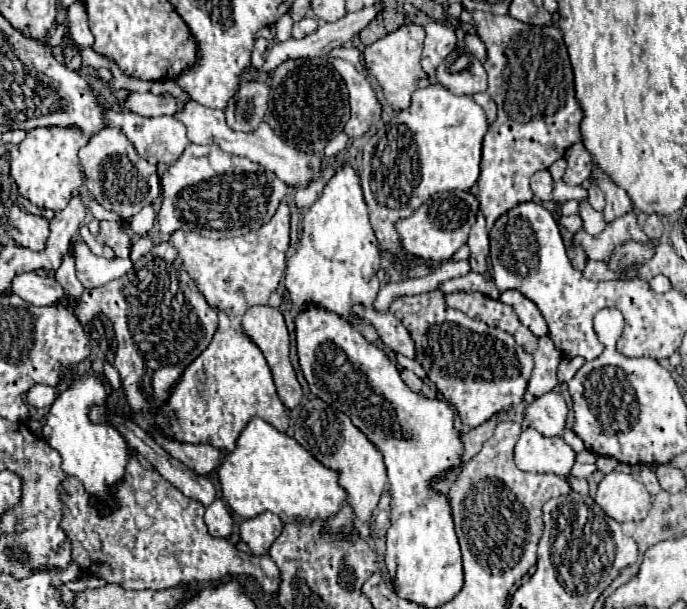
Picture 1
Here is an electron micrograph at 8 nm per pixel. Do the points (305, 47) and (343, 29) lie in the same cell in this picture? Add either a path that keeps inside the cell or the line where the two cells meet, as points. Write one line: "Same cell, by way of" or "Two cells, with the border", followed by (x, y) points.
Same cell, by way of (325, 40)

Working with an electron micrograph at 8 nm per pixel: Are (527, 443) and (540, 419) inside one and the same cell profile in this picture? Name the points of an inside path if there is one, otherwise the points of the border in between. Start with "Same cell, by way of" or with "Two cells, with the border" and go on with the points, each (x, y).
Two cells, with the border (527, 424), (532, 426), (532, 428), (535, 428), (540, 434), (542, 434), (542, 436), (561, 437)

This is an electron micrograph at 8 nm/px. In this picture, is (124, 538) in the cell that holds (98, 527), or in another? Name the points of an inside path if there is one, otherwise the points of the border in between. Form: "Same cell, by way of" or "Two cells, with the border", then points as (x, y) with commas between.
Same cell, by way of (112, 531)

